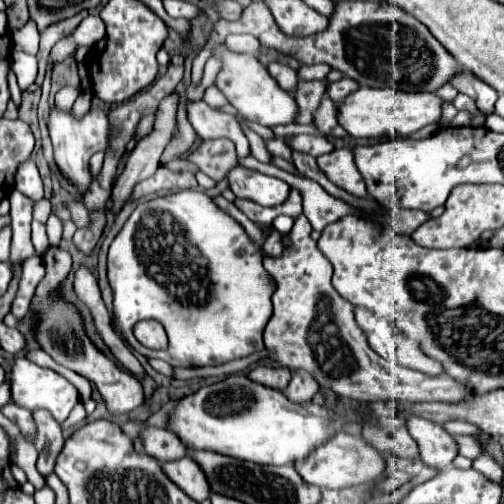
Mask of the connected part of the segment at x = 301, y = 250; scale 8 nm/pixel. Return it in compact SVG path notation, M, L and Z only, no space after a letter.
M302 215L286 235L290 237L290 249L284 247L280 257L264 257L264 267L274 277L278 289L272 297L274 315L264 331L268 357L264 357L262 363L282 365L286 369L304 369L320 383L320 387L358 401L392 399L400 403L452 403L470 397L472 389L448 375L430 377L398 363L390 363L370 349L366 335L354 321L354 307L332 287L332 265L318 251L310 231L312 227Z

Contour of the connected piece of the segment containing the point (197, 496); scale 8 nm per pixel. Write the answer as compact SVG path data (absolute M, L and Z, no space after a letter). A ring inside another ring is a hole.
M186 455L184 459L162 463L164 473L194 501L202 503L210 497L210 485L206 481L206 475L202 475L202 469L198 469L198 463Z

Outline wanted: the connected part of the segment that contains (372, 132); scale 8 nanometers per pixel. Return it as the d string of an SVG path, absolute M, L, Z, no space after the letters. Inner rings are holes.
M358 87L352 91L344 101L338 105L338 123L346 129L348 135L356 139L376 139L376 137L408 137L418 129L436 123L440 119L440 105L434 93L404 93L392 87L372 89L372 87Z

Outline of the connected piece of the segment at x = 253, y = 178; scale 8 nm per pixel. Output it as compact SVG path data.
M236 165L228 173L228 183L236 197L254 201L262 207L280 205L290 193L290 187L282 179L258 173L254 169L246 169L242 165Z

